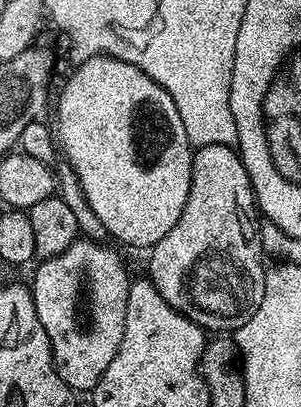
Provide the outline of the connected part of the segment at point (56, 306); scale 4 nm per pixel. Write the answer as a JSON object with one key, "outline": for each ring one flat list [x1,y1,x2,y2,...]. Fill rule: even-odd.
{"outline":[[76,239,61,255,42,258,35,278,29,281,37,319,49,335,55,370,73,391,94,389,125,335,125,307,133,277,127,274,126,263,105,244]]}

